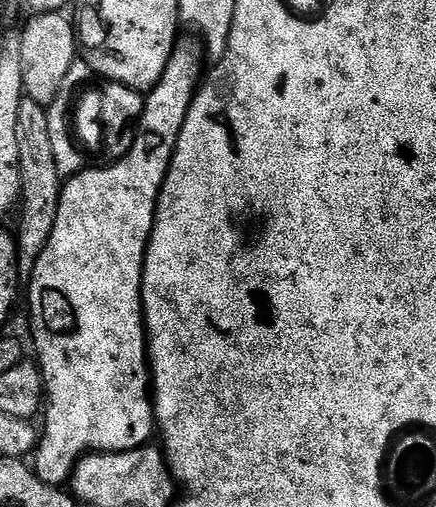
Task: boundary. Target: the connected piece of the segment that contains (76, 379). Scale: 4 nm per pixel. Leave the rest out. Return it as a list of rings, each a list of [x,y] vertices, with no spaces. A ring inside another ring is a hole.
[[[181,38],[177,42],[175,49],[172,50],[170,61],[158,81],[158,85],[147,92],[148,102],[144,104],[142,120],[135,124],[136,140],[133,141],[132,147],[130,143],[123,156],[113,162],[116,163],[113,167],[100,167],[97,171],[84,169],[63,184],[54,227],[44,248],[40,250],[40,256],[36,258],[36,263],[32,267],[32,274],[26,283],[28,315],[32,318],[32,339],[36,342],[37,357],[35,356],[35,358],[38,360],[40,374],[44,380],[44,395],[46,396],[46,410],[42,415],[44,431],[42,427],[42,434],[39,436],[34,448],[34,460],[36,459],[34,470],[41,481],[49,483],[52,487],[60,487],[69,482],[77,459],[82,459],[89,453],[138,449],[145,446],[151,440],[148,438],[151,435],[153,438],[154,432],[157,430],[154,400],[150,394],[150,364],[148,362],[148,344],[144,330],[144,302],[140,296],[140,290],[144,284],[144,254],[148,248],[148,239],[152,236],[152,226],[156,220],[156,202],[160,196],[160,190],[164,184],[168,167],[172,163],[172,154],[176,148],[182,125],[186,121],[186,113],[190,109],[192,99],[196,95],[198,84],[202,79],[202,74],[200,75],[201,44],[195,38],[192,39]]]

